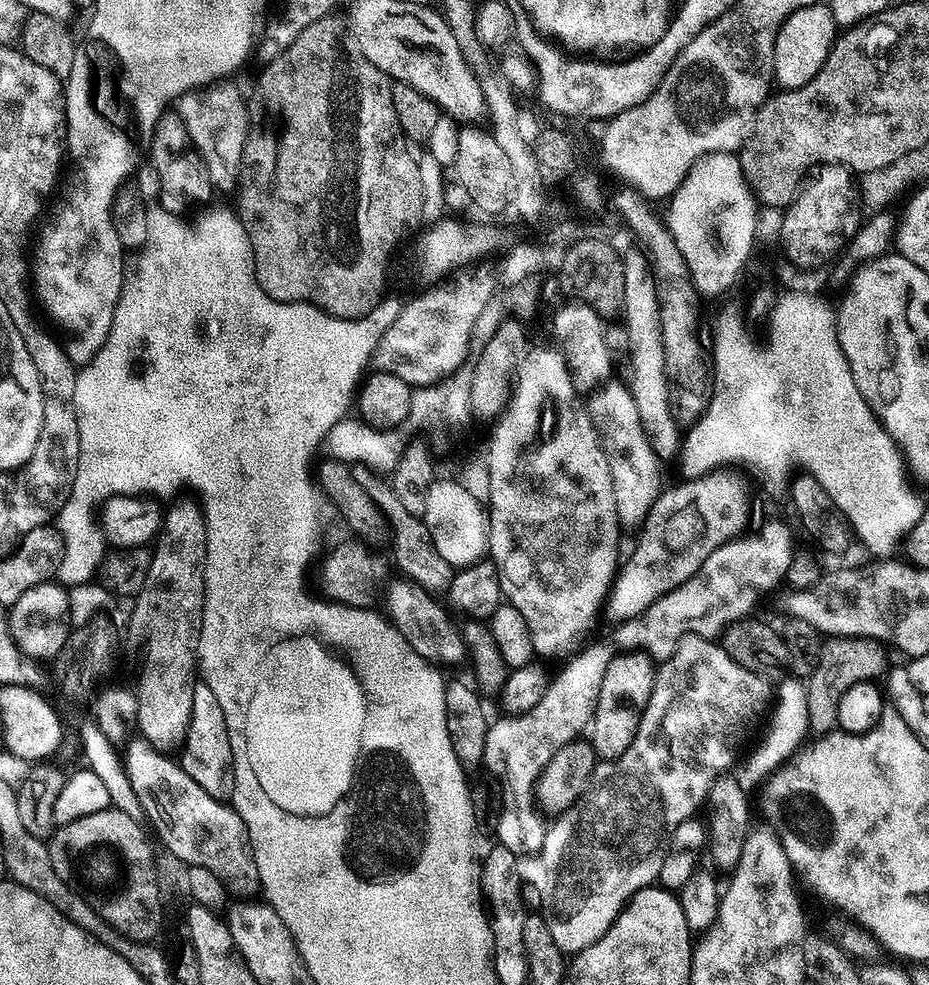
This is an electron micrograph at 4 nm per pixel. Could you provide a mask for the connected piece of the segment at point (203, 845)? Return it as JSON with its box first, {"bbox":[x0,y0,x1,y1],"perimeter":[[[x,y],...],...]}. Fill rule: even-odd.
{"bbox":[122,738,260,898],"perimeter":[[[143,738],[129,739],[122,752],[124,769],[128,772],[130,786],[138,794],[143,815],[148,815],[150,823],[156,827],[158,835],[164,839],[163,847],[176,855],[187,866],[206,866],[210,874],[218,874],[229,893],[240,898],[252,898],[260,888],[260,879],[252,849],[248,842],[248,832],[236,809],[223,800],[210,798],[190,774],[180,769],[179,763],[171,755],[153,748]]]}

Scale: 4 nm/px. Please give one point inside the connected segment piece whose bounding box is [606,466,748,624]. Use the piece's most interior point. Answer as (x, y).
(686, 524)

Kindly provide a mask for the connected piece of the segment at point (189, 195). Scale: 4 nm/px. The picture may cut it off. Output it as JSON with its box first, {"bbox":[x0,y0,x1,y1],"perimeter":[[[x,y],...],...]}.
{"bbox":[148,110,214,215],"perimeter":[[[166,110],[160,116],[148,143],[150,143],[149,161],[161,179],[159,207],[167,212],[181,215],[186,212],[186,209],[196,204],[202,204],[214,195],[209,171],[206,170],[205,162],[199,152],[190,148],[191,140],[178,112]]]}

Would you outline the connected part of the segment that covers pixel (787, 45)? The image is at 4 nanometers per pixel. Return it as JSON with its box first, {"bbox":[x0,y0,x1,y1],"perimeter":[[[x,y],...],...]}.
{"bbox":[772,2,838,90],"perimeter":[[[814,2],[810,6],[802,6],[802,10],[794,10],[794,14],[782,22],[774,42],[772,75],[775,83],[784,90],[806,86],[806,82],[810,82],[810,78],[822,70],[837,35],[838,26],[827,3]]]}

